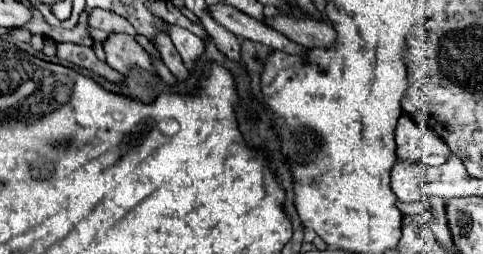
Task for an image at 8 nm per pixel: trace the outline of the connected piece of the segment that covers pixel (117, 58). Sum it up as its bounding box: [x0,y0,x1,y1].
[103,32,155,72]

